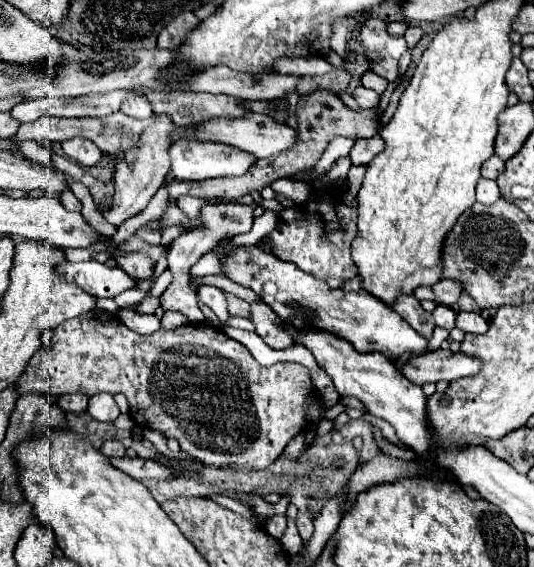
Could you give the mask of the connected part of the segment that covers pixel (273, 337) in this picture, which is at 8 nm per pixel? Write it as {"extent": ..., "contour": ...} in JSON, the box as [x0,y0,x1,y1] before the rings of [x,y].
{"extent":[251,302,293,350],"contour":[[[265,302],[251,304],[251,320],[257,328],[257,334],[275,350],[285,350],[293,344],[293,338],[281,328],[281,318]]]}

